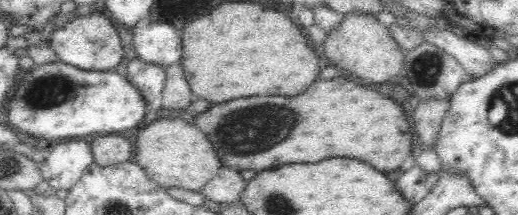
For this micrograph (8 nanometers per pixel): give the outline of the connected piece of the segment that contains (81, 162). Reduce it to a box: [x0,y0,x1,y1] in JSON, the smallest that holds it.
[40,138,93,191]

